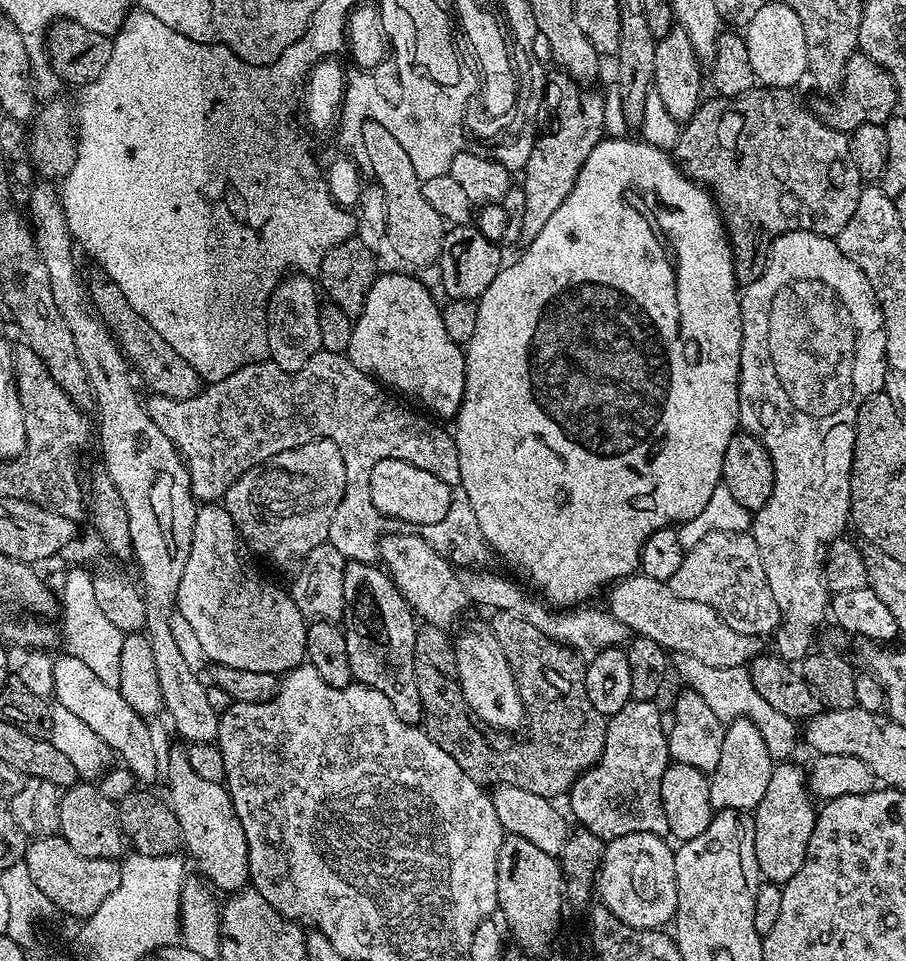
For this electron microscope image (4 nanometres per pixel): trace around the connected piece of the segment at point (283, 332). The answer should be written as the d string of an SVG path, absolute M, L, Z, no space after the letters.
M288 274L277 283L264 303L264 342L266 354L279 369L297 372L315 352L321 351L322 334L318 334L318 310L322 303L318 284L308 274Z

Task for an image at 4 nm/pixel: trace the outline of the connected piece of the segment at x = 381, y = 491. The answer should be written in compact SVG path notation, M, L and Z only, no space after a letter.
M382 459L369 472L369 494L373 506L385 517L408 522L410 526L434 528L444 521L452 508L452 489L453 485L417 468L408 460Z

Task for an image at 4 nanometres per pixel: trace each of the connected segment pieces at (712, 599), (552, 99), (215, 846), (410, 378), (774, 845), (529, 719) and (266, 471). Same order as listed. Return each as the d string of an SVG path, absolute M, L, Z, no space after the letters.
M711 532L702 538L693 548L687 549L682 558L682 566L667 580L670 590L678 594L678 598L690 598L690 602L702 602L710 606L730 626L730 630L738 630L743 636L757 638L771 637L781 626L778 602L774 602L774 594L770 590L770 582L766 582L766 570L762 566L762 554L758 554L758 542L748 532Z
M556 70L544 81L544 100L540 104L539 132L534 142L534 150L530 150L530 158L522 170L522 187L526 194L526 214L522 214L522 222L518 229L521 245L527 246L542 234L542 229L546 227L546 222L554 215L554 210L566 202L570 190L574 190L574 182L586 162L590 158L590 150L598 146L601 140L606 136L606 125L604 123L604 114L606 105L598 93L587 83L575 80L563 70Z
M172 748L168 752L167 803L178 818L183 847L196 859L204 871L203 879L213 889L221 888L224 894L239 892L249 883L245 834L234 814L232 799L224 784L206 782L190 770L184 748Z
M388 272L377 275L366 294L364 309L355 317L350 346L346 353L352 364L368 376L375 378L389 389L397 388L401 397L409 396L436 416L455 417L464 401L466 374L464 373L465 349L446 334L442 326L441 305L436 304L430 290L416 280L415 275L404 272Z
M780 762L773 767L770 782L766 786L766 794L762 794L762 802L754 810L754 854L758 854L758 870L767 883L783 886L802 870L802 862L806 862L806 850L810 846L810 834L814 834L816 817L818 815L814 796L809 791L809 777L805 769L800 769L793 762Z
M493 611L490 617L491 630L504 648L506 662L510 662L518 694L524 703L526 728L530 733L527 739L530 742L546 740L542 742L546 744L546 756L552 750L556 752L552 766L568 762L570 774L581 776L602 758L608 729L606 717L594 710L586 694L586 661L574 649L548 638L537 627L512 618L506 612Z
M313 438L293 444L290 450L282 450L259 468L250 469L247 476L239 476L224 492L222 507L236 527L237 537L246 548L248 543L250 551L257 552L276 564L288 564L291 560L300 562L327 541L331 516L339 500L344 497L345 486L346 466L342 462L342 450L338 450L332 440Z

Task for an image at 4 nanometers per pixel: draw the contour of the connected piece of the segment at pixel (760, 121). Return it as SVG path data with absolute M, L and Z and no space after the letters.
M757 86L748 91L744 96L717 97L705 99L699 106L691 119L685 121L680 131L678 142L672 149L672 157L676 161L677 168L696 183L711 191L712 198L720 213L720 219L724 221L724 229L728 232L728 240L732 244L732 261L734 262L734 274L736 283L740 286L747 286L750 282L758 282L766 270L768 249L777 236L787 232L806 230L819 236L837 237L841 230L850 222L854 210L858 206L858 198L862 191L862 181L858 174L858 166L854 166L852 151L848 145L849 137L843 132L834 130L829 124L825 124L811 107L808 108L795 96L792 88L770 88Z

